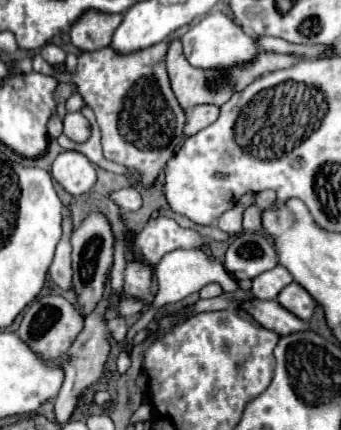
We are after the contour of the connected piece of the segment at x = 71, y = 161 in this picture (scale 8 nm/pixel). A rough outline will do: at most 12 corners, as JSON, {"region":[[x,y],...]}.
{"region":[[79,151],[53,161],[53,179],[71,195],[89,193],[93,163]]}

